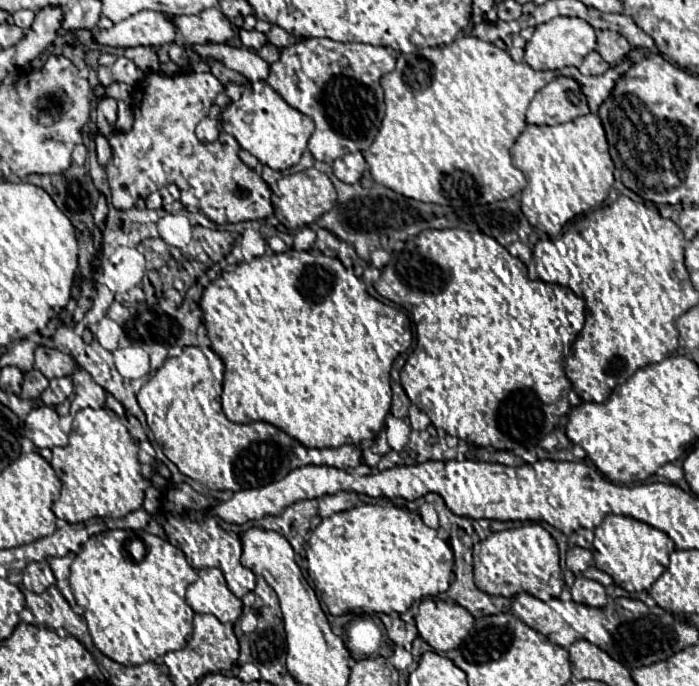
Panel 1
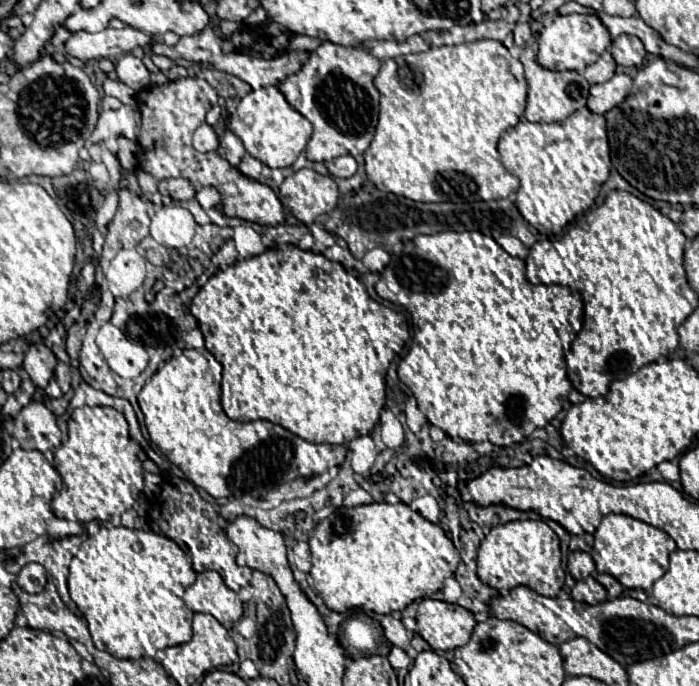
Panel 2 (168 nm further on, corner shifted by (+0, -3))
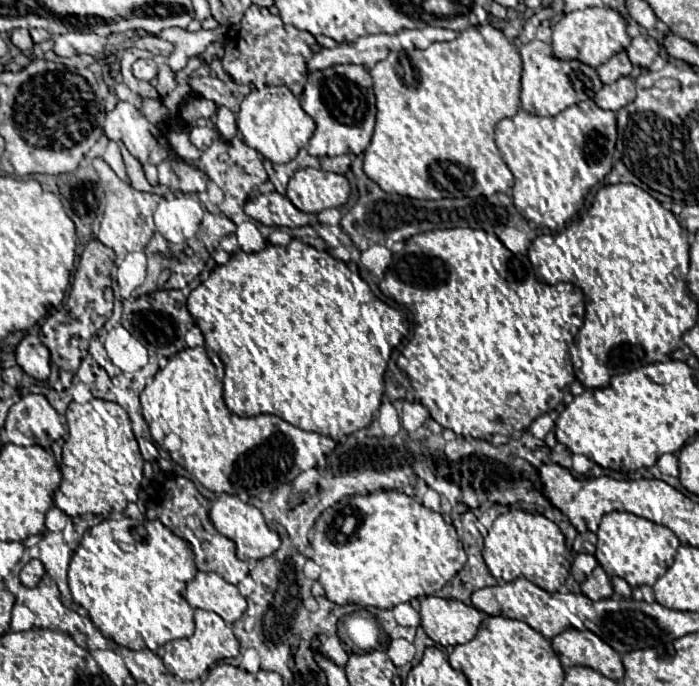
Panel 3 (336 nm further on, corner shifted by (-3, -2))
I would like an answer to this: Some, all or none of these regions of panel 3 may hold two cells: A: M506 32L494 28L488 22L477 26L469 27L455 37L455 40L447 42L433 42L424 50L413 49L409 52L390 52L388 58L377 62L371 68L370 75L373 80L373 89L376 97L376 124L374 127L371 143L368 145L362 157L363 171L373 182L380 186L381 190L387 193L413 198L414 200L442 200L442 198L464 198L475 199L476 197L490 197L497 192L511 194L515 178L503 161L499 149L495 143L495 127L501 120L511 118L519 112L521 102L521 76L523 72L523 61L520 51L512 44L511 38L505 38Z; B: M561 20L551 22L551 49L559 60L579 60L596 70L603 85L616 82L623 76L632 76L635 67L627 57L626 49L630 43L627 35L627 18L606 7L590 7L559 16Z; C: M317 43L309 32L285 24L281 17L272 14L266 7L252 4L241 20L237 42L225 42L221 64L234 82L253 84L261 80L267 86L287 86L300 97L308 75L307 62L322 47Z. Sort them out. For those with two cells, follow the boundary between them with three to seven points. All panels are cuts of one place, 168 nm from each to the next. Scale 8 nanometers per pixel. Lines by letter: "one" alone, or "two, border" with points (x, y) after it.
A: one
B: two, border (625, 50), (617, 51), (603, 63), (593, 68)
C: one

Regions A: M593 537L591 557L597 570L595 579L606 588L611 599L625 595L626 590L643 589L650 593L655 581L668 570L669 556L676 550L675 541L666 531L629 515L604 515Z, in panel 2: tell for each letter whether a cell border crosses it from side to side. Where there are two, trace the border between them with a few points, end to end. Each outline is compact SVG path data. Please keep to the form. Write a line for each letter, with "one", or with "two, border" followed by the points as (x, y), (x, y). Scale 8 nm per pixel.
A: two, border (596, 574), (611, 574), (626, 589)

